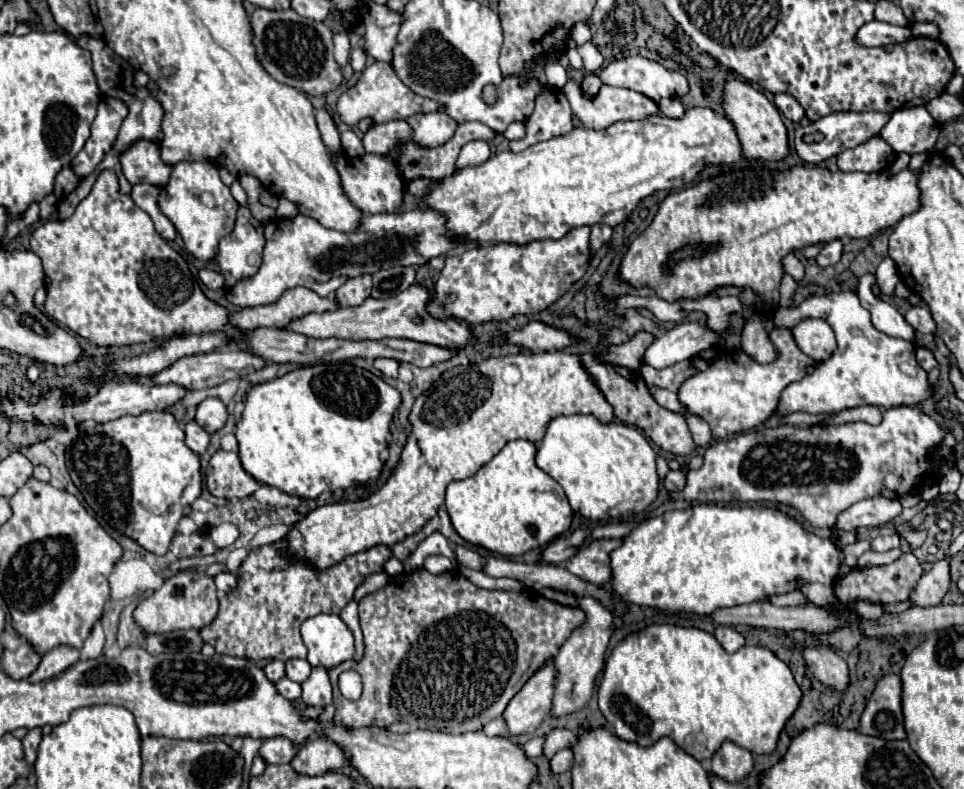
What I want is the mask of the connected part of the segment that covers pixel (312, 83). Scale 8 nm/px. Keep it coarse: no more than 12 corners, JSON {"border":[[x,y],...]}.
{"border":[[256,8],[262,68],[308,96],[342,84],[332,30],[294,10]]}

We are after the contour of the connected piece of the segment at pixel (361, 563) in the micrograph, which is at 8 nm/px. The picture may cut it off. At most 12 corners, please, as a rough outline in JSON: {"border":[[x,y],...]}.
{"border":[[386,546],[328,570],[252,550],[200,630],[218,654],[306,658],[300,624],[340,614]]}

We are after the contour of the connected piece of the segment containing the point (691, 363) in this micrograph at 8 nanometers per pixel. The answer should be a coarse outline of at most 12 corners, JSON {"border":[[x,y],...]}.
{"border":[[694,356],[656,370],[642,364],[646,384],[676,392],[688,376],[708,366]]}

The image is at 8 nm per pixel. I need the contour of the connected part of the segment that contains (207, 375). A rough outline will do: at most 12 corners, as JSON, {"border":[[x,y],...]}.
{"border":[[248,350],[182,356],[152,384],[200,390],[264,366]]}

